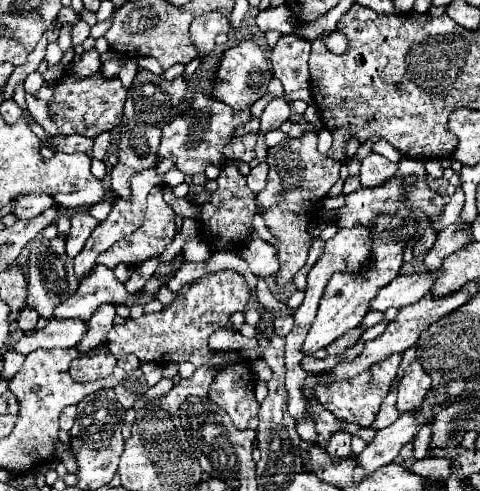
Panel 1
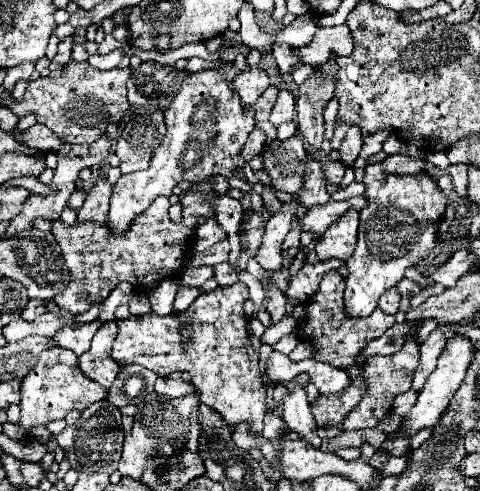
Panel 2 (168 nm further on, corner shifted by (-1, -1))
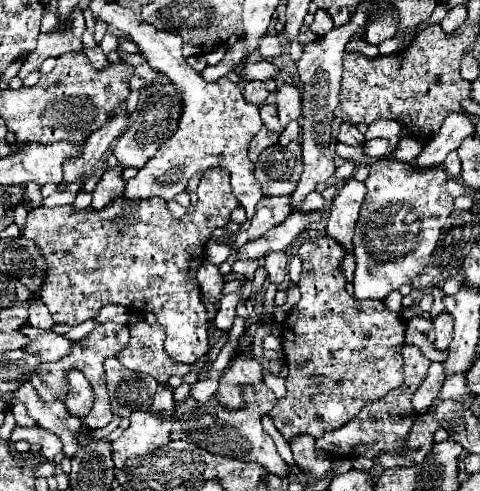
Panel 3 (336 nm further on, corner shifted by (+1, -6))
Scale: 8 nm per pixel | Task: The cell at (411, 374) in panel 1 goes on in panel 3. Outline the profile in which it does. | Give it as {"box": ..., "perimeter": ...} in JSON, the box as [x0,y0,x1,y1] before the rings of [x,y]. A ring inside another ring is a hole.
{"box":[434,310,454,350],"perimeter":[[[442,310],[434,320],[436,330],[436,348],[446,350],[454,338],[454,318],[450,318],[448,310]]]}

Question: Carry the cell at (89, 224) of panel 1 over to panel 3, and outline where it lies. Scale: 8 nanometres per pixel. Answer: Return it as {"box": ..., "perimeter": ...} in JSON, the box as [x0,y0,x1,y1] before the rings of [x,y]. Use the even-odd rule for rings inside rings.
{"box":[92,164,126,210],"perimeter":[[[118,164],[114,168],[108,168],[104,172],[104,176],[100,178],[96,190],[94,190],[94,200],[92,200],[92,208],[100,210],[104,208],[110,200],[114,200],[116,196],[122,196],[122,190],[126,188],[126,180],[122,178],[124,166]]]}

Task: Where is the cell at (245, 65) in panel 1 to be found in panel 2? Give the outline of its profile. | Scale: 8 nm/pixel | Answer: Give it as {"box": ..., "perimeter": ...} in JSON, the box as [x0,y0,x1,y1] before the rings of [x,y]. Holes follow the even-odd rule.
{"box":[232,67,270,105],"perimeter":[[[260,67],[240,71],[232,79],[232,89],[240,97],[242,105],[254,105],[256,99],[266,91],[268,85],[270,85],[270,77]]]}

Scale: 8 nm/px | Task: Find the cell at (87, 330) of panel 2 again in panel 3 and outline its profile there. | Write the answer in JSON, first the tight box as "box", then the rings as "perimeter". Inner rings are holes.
{"box":[20,324,74,362],"perimeter":[[[24,324],[20,328],[20,332],[26,334],[26,338],[30,340],[22,350],[26,350],[28,354],[40,356],[42,362],[54,362],[54,360],[66,356],[70,352],[70,346],[74,344],[52,330],[38,330],[30,324]]]}

